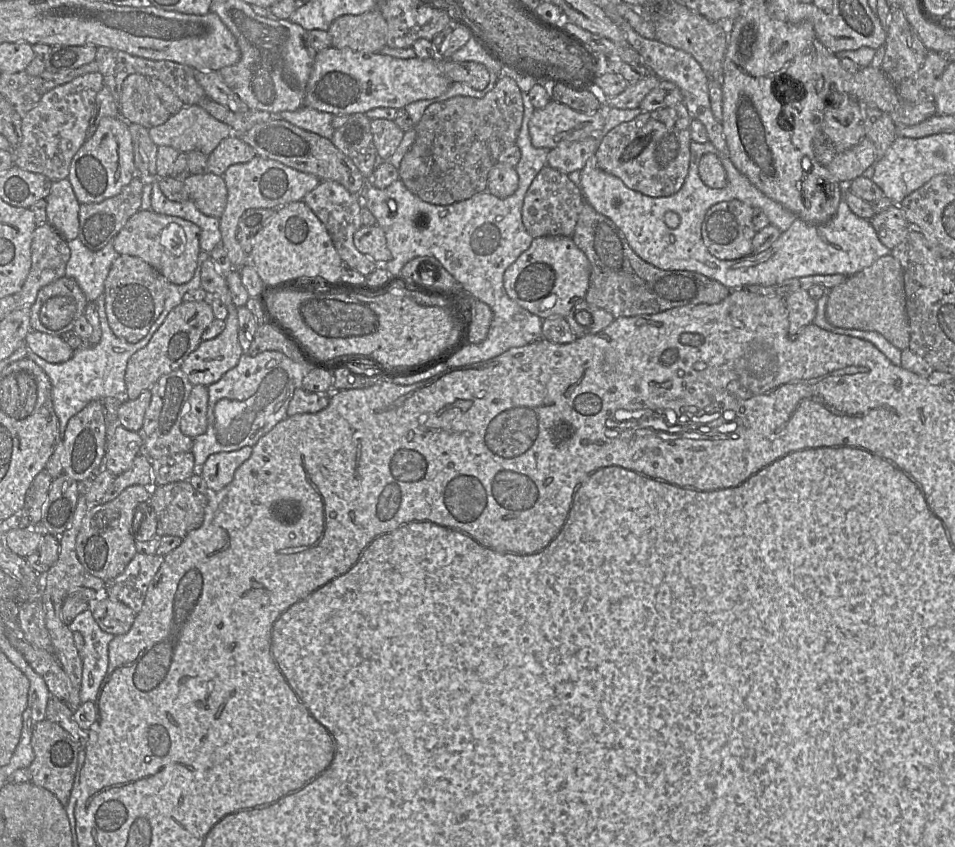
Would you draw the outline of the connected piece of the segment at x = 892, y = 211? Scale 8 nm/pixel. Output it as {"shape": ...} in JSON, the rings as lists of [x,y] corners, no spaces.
{"shape":[[[896,204],[876,213],[869,222],[874,227],[880,241],[889,249],[901,243],[912,228],[902,208]]]}

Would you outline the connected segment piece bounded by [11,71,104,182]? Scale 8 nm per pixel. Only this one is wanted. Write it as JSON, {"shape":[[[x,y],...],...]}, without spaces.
{"shape":[[[97,71],[78,76],[72,81],[46,92],[21,119],[22,140],[16,149],[11,150],[14,166],[29,172],[42,174],[52,182],[67,178],[73,156],[87,139],[86,131],[93,113],[96,95],[103,86],[103,76]]]}

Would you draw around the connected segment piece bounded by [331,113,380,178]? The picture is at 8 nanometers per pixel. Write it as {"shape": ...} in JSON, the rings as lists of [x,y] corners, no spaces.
{"shape":[[[365,113],[350,115],[343,126],[335,129],[331,138],[331,142],[353,161],[365,178],[372,175],[380,161],[370,123]]]}

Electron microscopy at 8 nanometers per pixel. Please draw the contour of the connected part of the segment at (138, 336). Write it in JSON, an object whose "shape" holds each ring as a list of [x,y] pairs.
{"shape":[[[119,255],[104,283],[105,311],[113,333],[128,343],[137,343],[148,333],[164,308],[170,282],[142,259]]]}

